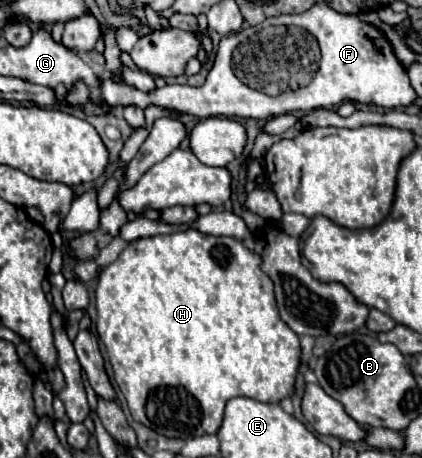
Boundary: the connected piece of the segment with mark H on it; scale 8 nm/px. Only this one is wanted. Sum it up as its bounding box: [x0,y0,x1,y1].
[96,230,302,440]

